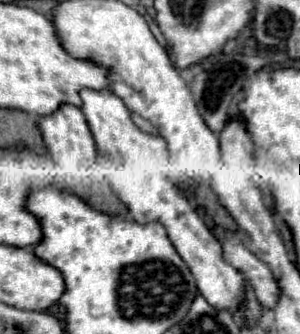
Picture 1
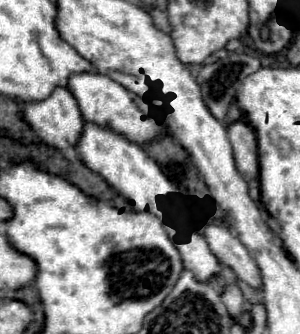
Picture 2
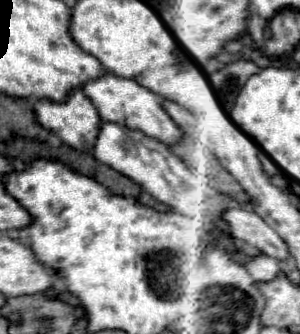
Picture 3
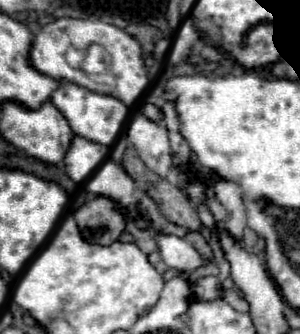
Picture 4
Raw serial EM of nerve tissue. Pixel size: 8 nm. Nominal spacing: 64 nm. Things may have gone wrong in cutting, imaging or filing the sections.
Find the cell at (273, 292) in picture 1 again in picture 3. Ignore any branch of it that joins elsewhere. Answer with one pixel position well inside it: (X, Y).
(248, 226)

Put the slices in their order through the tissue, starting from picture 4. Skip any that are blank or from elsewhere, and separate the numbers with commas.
4, 3, 2, 1

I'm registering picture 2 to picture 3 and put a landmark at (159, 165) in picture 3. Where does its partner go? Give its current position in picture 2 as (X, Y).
(132, 163)

